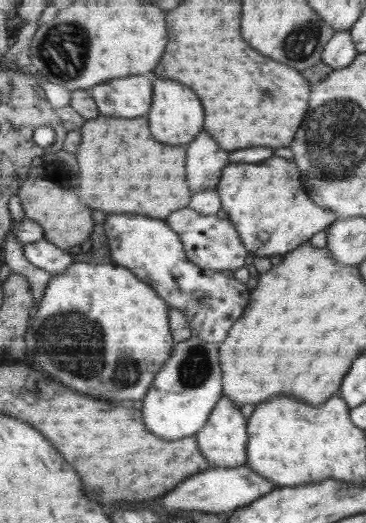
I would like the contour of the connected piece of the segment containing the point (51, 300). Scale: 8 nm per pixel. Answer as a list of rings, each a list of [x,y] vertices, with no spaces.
[[[73,262],[63,272],[49,280],[43,298],[39,300],[36,313],[30,316],[31,331],[35,339],[35,357],[32,360],[50,377],[61,379],[61,383],[89,393],[91,397],[101,397],[105,401],[124,399],[142,400],[151,387],[157,372],[171,356],[174,341],[169,327],[168,305],[159,294],[138,278],[131,270],[115,263],[96,264],[93,262]]]

